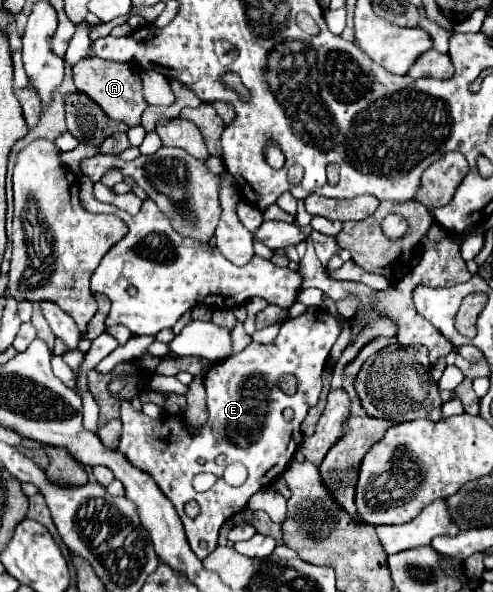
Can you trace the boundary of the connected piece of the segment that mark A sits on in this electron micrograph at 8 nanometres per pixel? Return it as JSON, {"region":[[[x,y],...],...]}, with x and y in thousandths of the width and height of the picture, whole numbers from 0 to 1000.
{"region":[[[201,96],[164,100],[148,113],[148,137],[156,154],[181,160],[205,184],[233,204],[249,204],[258,215],[274,215],[286,208],[286,194],[298,184],[298,171],[290,167],[290,147],[282,120],[254,106],[229,106]]]}

